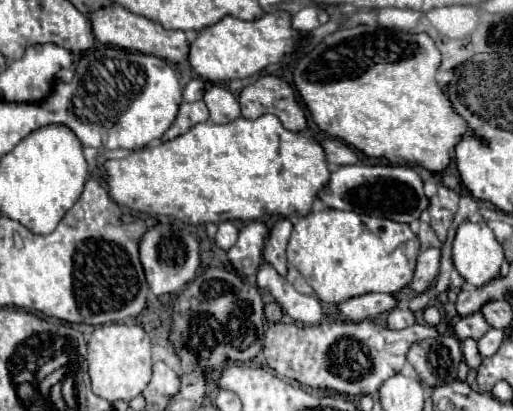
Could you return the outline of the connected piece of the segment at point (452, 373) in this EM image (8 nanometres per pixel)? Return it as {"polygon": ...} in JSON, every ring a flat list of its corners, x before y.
{"polygon":[[432,337,414,343,408,351,408,363,416,369,420,381,428,387,440,387,458,379,458,365,462,361,462,345,456,337]]}

